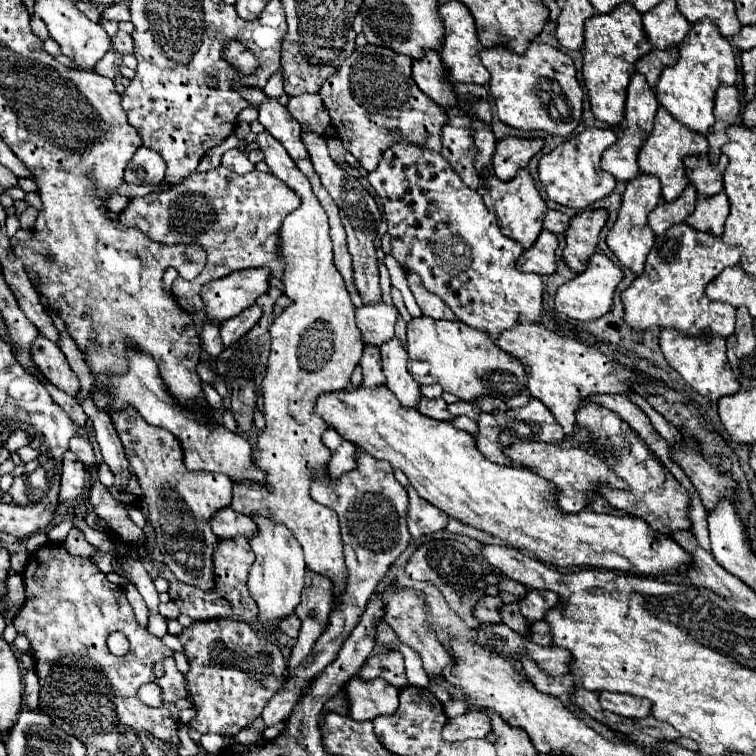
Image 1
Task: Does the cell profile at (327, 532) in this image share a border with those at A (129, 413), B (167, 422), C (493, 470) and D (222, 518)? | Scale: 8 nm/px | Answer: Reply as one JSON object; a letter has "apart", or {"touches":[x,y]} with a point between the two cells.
{"A":{"touches":[232,493]},"B":{"touches":[254,466]},"C":{"touches":[317,398]},"D":{"touches":[237,511]}}

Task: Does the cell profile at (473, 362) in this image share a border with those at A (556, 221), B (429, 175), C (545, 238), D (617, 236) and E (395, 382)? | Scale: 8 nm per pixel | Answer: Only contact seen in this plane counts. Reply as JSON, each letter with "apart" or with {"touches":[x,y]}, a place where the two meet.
{"A":"apart","B":{"touches":[477,329]},"C":"apart","D":"apart","E":{"touches":[408,369]}}

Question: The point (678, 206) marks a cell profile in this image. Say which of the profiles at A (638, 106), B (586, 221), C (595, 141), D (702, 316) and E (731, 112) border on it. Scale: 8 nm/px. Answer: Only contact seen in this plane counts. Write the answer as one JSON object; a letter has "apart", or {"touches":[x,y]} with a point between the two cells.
{"A":"apart","B":"apart","C":"apart","D":{"touches":[669,228]},"E":"apart"}

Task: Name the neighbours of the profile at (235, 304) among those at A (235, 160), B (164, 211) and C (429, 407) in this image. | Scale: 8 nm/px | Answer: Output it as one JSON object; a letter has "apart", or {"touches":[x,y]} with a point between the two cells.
{"A":"apart","B":{"touches":[228,275]},"C":"apart"}

